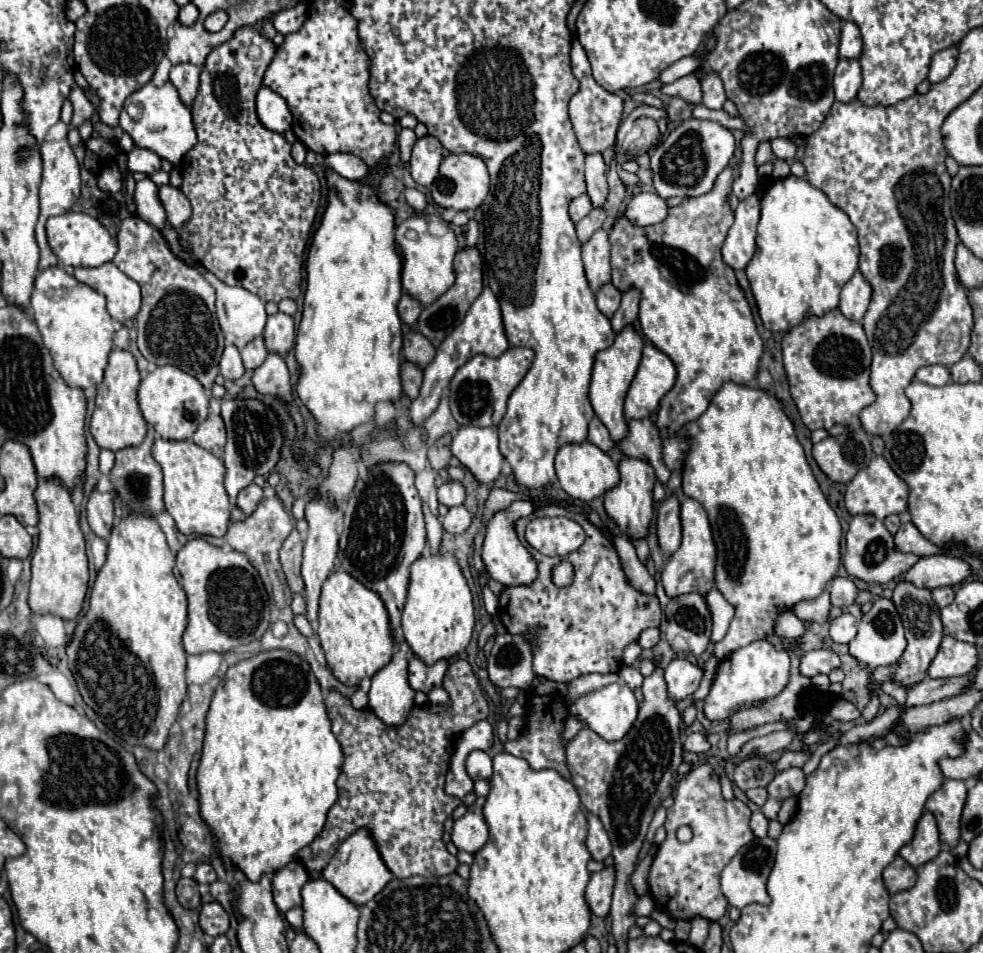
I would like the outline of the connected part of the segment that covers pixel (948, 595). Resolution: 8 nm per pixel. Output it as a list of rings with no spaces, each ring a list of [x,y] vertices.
[[[950,586],[936,588],[936,590],[932,590],[932,598],[934,598],[934,602],[936,602],[940,608],[944,608],[944,606],[948,606],[948,604],[952,602],[952,598],[954,598],[954,590],[952,590]]]

